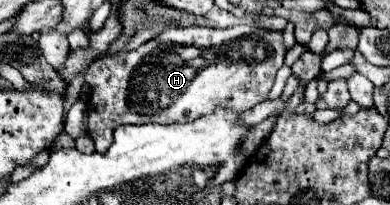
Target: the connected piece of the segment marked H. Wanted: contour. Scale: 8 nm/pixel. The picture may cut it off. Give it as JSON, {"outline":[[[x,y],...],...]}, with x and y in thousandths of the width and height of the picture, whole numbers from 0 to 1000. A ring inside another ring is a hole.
{"outline":[[[592,127],[592,137],[454,137],[423,146],[413,176],[392,185],[387,205],[356,224],[336,254],[305,254],[290,273],[269,273],[244,293],[228,341],[218,351],[218,400],[233,420],[228,468],[228,663],[244,693],[249,741],[269,741],[290,693],[290,634],[310,605],[444,605],[500,585],[505,566],[536,556],[556,507],[572,507],[592,537],[638,537],[654,507],[674,498],[690,468],[710,341],[726,322],[731,293],[731,224],[721,156],[679,156],[654,127]],[[490,224],[495,263],[490,293],[469,273],[474,234]]]}

